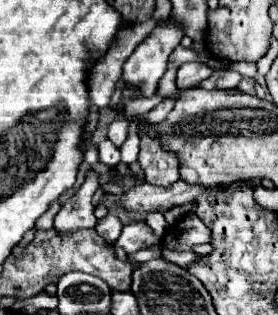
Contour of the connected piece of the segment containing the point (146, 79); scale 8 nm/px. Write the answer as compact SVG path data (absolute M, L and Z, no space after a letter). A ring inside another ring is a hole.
M178 22L156 26L150 36L136 46L132 56L124 64L124 86L136 90L142 98L152 98L158 88L158 80L168 68L172 50L180 44L184 30Z

